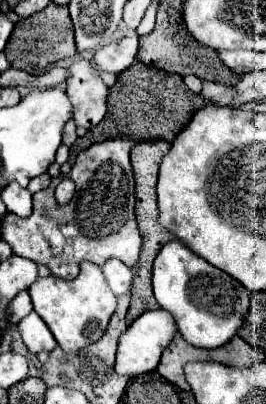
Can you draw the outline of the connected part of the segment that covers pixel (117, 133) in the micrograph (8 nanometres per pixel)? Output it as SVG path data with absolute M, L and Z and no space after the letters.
M136 61L132 67L120 73L116 83L108 89L108 113L104 121L100 121L98 127L92 127L84 137L76 139L76 143L70 147L70 163L74 163L74 157L80 151L104 139L130 139L130 141L164 139L170 143L188 125L192 115L204 105L208 105L206 99L198 93L192 93L184 85L180 75L160 71Z

